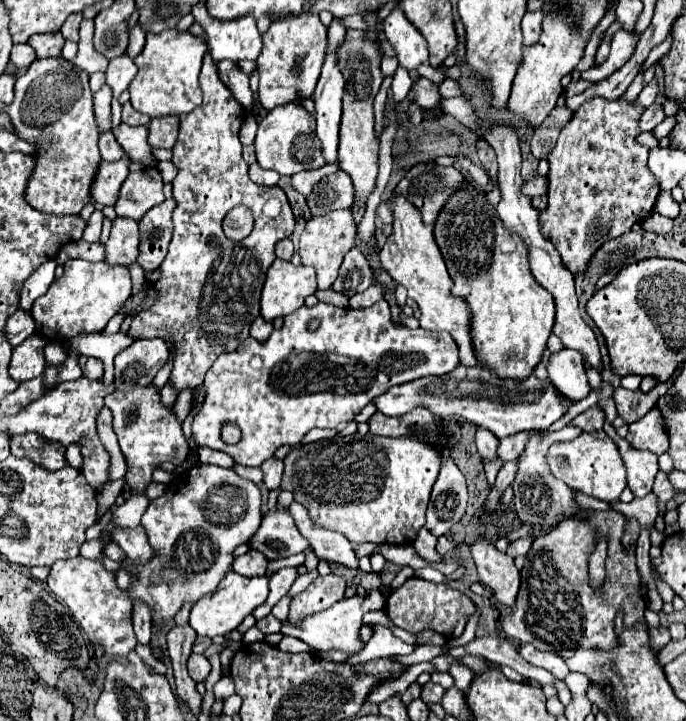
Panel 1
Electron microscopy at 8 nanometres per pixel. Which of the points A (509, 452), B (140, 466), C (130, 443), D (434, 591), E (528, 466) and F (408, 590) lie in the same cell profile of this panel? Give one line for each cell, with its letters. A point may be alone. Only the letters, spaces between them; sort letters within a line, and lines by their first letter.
A
B C
D F
E

